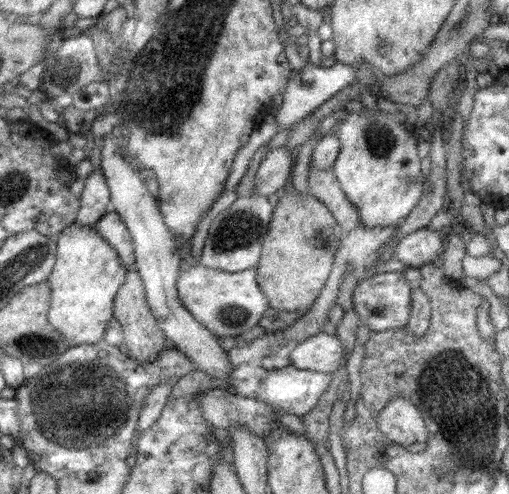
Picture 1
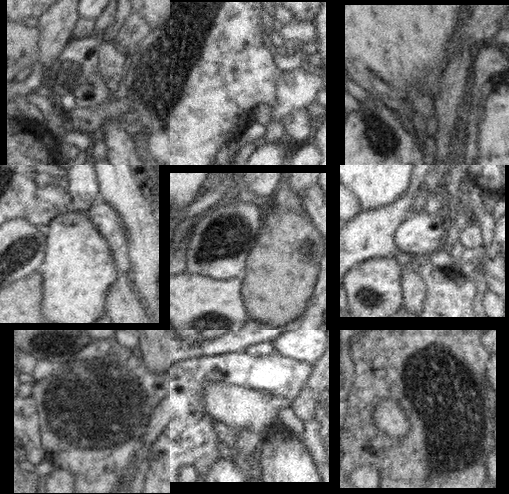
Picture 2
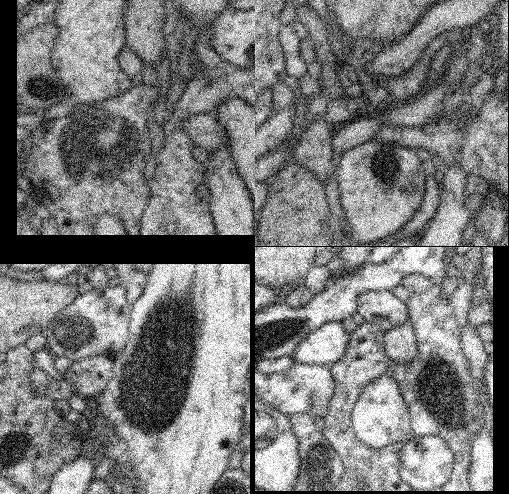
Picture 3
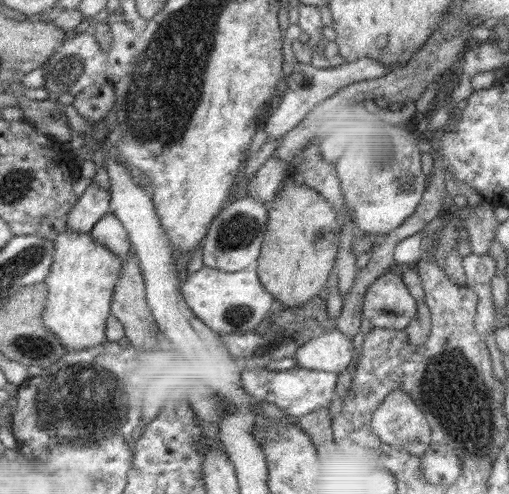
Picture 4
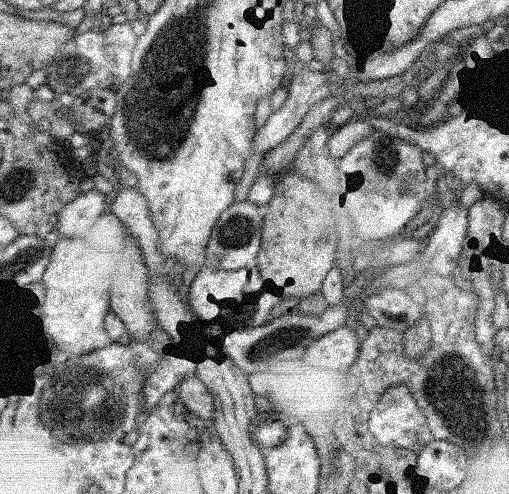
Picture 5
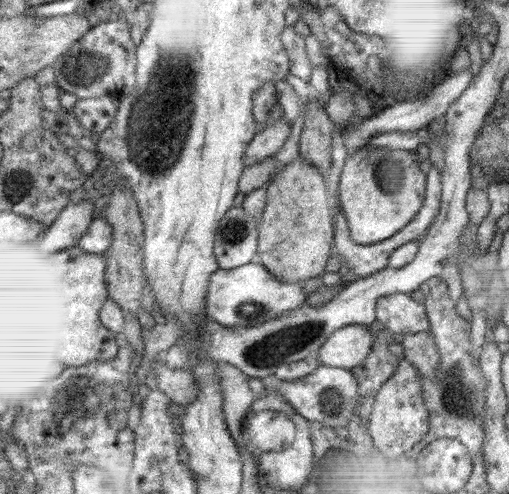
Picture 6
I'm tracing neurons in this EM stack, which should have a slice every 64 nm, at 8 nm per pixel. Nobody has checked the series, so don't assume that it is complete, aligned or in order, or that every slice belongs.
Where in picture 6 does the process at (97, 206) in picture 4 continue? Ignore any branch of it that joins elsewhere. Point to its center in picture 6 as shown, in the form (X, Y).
(77, 219)

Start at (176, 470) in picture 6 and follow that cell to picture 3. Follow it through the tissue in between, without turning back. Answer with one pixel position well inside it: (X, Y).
(177, 216)

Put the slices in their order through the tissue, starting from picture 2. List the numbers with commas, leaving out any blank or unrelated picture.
2, 1, 4, 5, 3, 6

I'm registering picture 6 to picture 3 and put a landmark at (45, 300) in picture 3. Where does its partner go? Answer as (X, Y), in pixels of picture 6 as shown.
(50, 36)

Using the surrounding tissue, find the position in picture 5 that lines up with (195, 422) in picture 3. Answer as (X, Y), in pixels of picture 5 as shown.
(200, 158)

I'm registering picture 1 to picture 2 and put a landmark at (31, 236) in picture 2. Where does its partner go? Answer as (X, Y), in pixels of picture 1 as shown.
(42, 243)

